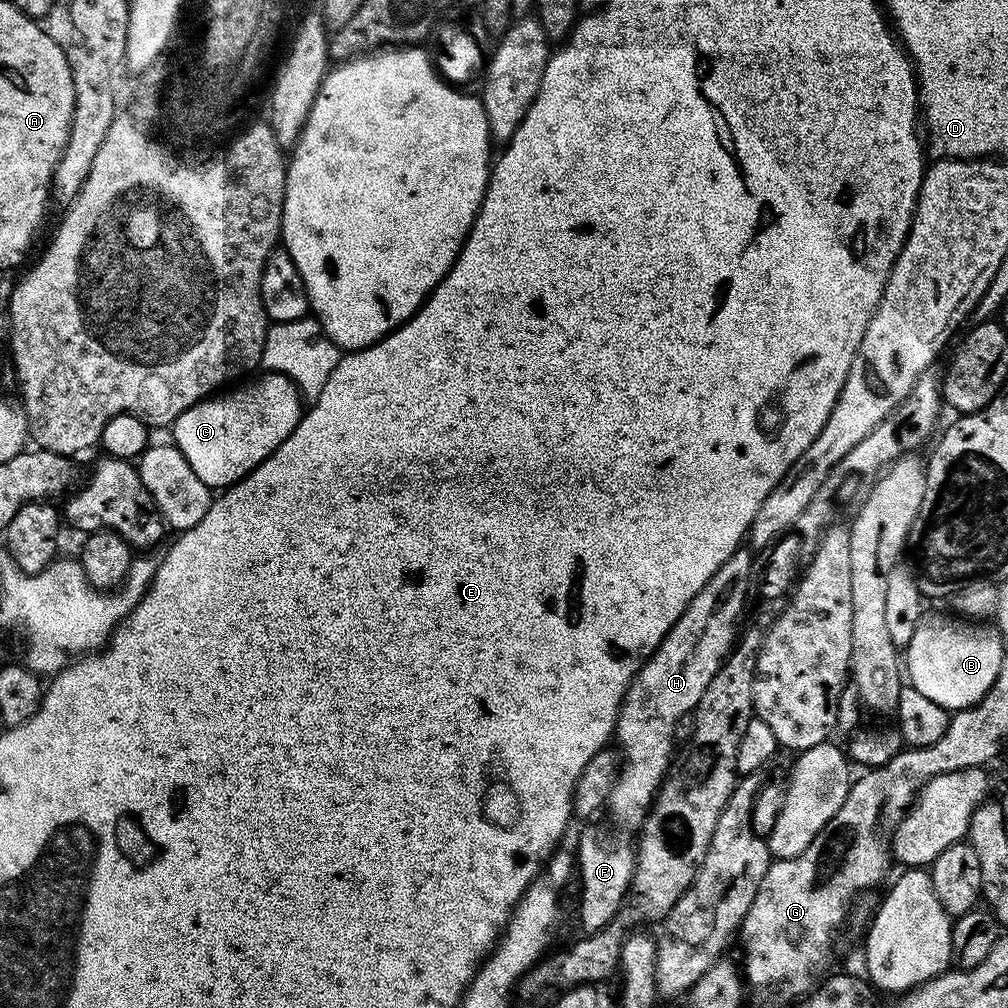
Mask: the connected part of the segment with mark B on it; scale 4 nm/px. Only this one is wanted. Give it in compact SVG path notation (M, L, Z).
M925 615L918 630L914 630L914 638L910 638L906 649L906 676L912 679L909 680L911 687L926 694L926 698L931 698L933 702L938 702L938 706L949 710L971 708L977 704L998 678L998 670L1006 658L1006 644L995 627L983 628L985 625L980 622L960 623L964 624L955 624L948 616Z

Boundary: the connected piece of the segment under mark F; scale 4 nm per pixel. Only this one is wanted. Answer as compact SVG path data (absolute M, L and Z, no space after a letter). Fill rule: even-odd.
M588 828L580 836L580 849L574 852L578 861L578 880L580 876L580 928L581 933L600 932L610 922L614 922L616 915L624 906L625 899L632 887L632 875L636 869L636 849L624 840L612 840L612 836L604 828Z

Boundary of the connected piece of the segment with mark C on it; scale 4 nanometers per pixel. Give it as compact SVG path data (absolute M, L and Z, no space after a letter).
M265 371L263 375L233 392L225 391L199 400L171 425L171 439L176 448L207 488L223 490L237 484L290 438L306 411L293 380L277 372Z

